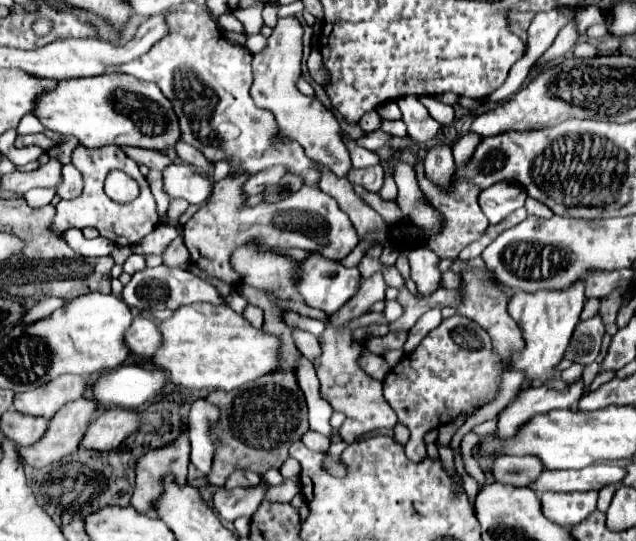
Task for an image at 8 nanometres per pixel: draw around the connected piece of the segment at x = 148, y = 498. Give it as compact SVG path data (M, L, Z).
M187 430L175 438L175 444L163 446L163 450L151 450L137 462L137 484L131 498L131 506L135 506L143 514L151 514L151 502L161 494L161 478L173 474L177 482L185 482L189 466L189 438Z

